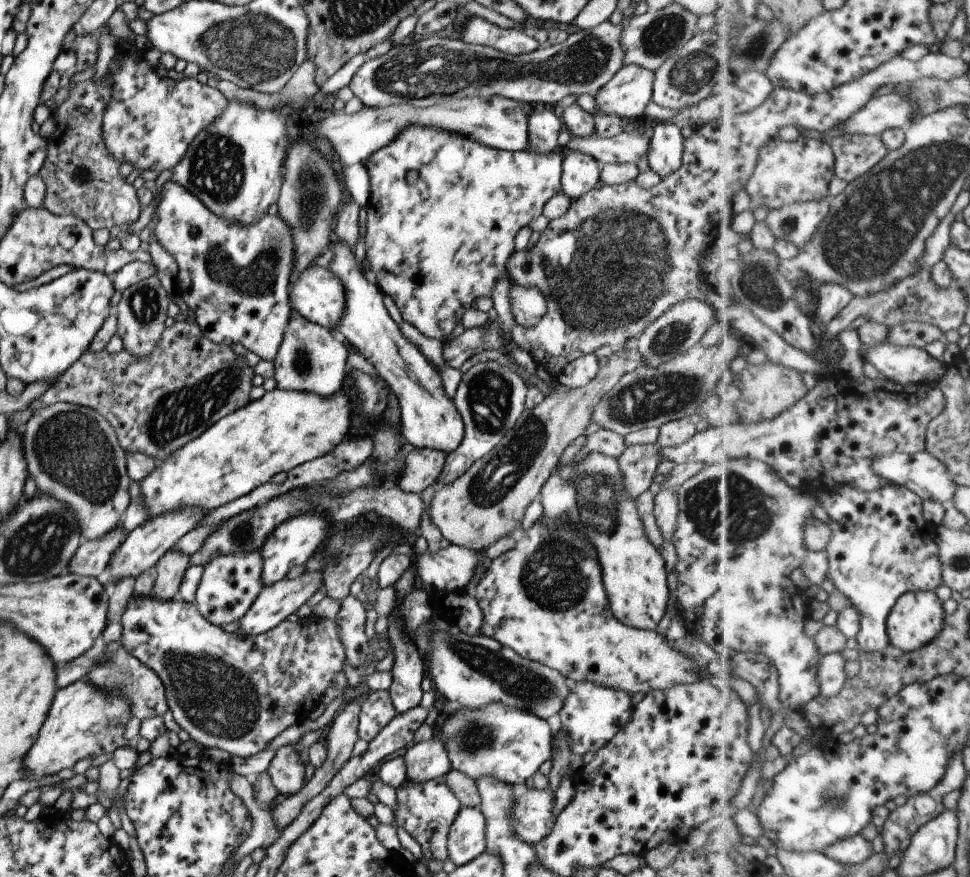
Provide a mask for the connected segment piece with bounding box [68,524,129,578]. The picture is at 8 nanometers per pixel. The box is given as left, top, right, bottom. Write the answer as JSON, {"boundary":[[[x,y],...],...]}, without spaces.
{"boundary":[[[121,524],[98,540],[84,541],[72,556],[68,571],[78,576],[98,578],[109,565],[114,552],[128,538],[129,534],[123,529]]]}

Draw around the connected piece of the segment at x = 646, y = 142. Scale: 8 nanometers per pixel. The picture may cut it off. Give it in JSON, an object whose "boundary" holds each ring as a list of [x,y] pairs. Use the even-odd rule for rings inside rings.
{"boundary":[[[640,128],[640,132],[622,131],[618,136],[604,138],[596,133],[586,138],[571,137],[562,152],[578,151],[595,158],[600,166],[608,163],[638,164],[651,147],[650,130]]]}

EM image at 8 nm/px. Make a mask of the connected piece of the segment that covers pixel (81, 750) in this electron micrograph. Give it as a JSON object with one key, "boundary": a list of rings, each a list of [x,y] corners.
{"boundary":[[[86,680],[76,681],[56,691],[48,718],[40,728],[38,740],[30,748],[24,768],[34,779],[42,780],[44,776],[54,775],[64,768],[74,768],[82,758],[112,754],[116,748],[126,746],[124,732],[132,712],[124,696],[108,696],[108,692],[96,688]]]}

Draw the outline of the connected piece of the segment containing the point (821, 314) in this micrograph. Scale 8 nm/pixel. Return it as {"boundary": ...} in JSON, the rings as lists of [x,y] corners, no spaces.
{"boundary":[[[824,284],[819,289],[819,306],[816,326],[824,330],[854,300],[854,292],[840,284]]]}

